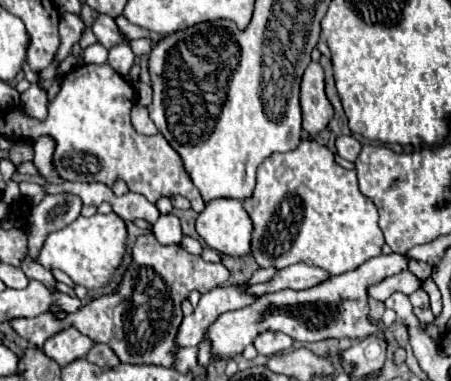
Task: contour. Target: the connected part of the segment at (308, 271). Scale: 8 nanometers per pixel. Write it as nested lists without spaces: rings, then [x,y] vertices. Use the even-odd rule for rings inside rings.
[[[293,264],[289,268],[277,270],[275,276],[267,282],[261,284],[249,284],[245,288],[247,294],[251,296],[263,296],[269,292],[279,292],[285,288],[291,290],[301,290],[301,288],[311,288],[313,284],[321,284],[321,280],[327,280],[329,274],[321,272],[321,268],[313,268],[307,264]]]

